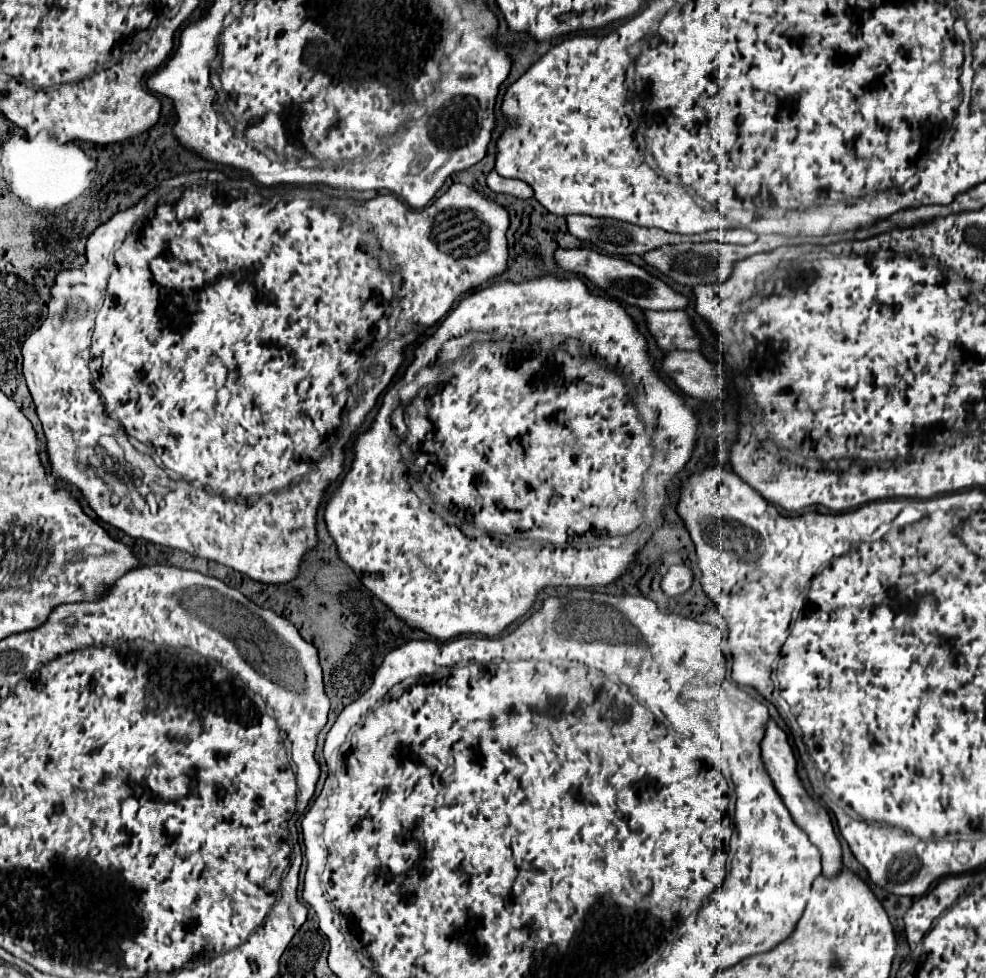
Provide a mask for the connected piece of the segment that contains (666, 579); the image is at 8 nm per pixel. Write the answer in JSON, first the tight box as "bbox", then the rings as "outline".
{"bbox":[661,564,693,596],"outline":[[[683,564],[671,566],[661,580],[661,590],[667,596],[677,596],[677,594],[683,594],[691,586],[691,580],[693,580],[693,576],[687,566],[683,566]]]}

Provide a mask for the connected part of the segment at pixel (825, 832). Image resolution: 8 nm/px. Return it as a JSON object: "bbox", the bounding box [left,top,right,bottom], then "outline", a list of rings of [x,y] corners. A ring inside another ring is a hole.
{"bbox":[761,718,841,876],"outline":[[[773,718],[767,720],[765,724],[765,736],[761,740],[761,758],[763,758],[763,764],[765,764],[765,770],[769,774],[769,778],[773,780],[775,784],[775,790],[779,792],[779,796],[783,798],[787,810],[791,812],[793,820],[797,826],[801,826],[809,840],[819,848],[821,856],[823,856],[823,872],[825,876],[835,876],[839,870],[841,870],[841,844],[833,832],[833,824],[831,824],[831,818],[827,814],[827,810],[823,806],[819,806],[819,802],[815,802],[803,788],[799,776],[797,776],[797,762],[795,762],[795,754],[793,754],[793,748],[791,744],[787,742],[787,734],[775,724]]]}

